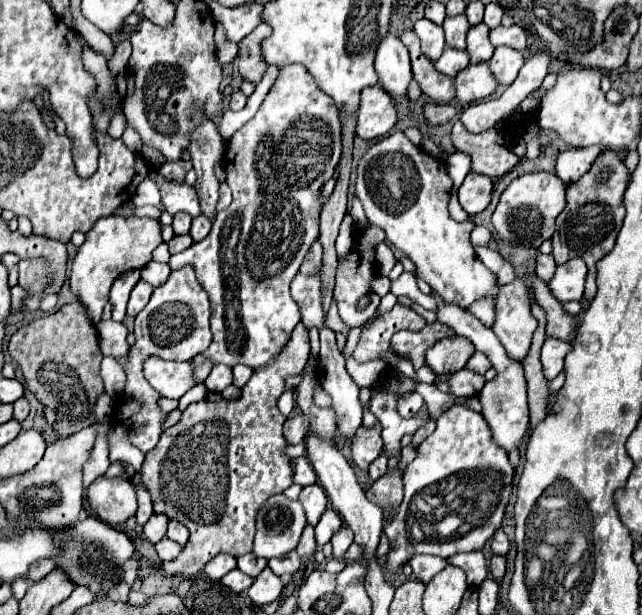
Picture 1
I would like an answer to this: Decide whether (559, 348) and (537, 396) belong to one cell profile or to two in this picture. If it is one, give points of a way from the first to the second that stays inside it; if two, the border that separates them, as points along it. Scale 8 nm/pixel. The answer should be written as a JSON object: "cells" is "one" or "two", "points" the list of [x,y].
{"cells":"two","points":[[547,337],[543,348],[541,348],[541,364],[543,364],[543,374],[545,374],[545,378],[549,381]]}

